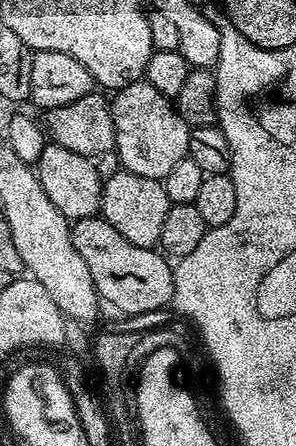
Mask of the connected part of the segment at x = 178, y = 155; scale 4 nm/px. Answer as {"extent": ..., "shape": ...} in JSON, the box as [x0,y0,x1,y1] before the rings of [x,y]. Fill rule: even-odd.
{"extent":[110,81,188,181],"shape":[[[141,81],[119,88],[111,96],[110,106],[116,138],[114,155],[120,158],[123,170],[163,181],[178,161],[188,158],[188,123],[182,121],[175,102],[158,93],[154,85]]]}

